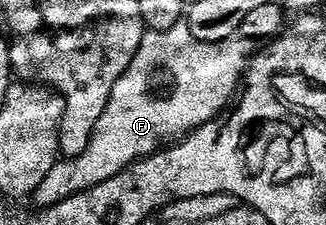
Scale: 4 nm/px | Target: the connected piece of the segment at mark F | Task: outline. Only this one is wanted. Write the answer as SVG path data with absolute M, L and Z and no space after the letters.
M185 21L160 31L144 30L141 45L137 45L137 53L133 53L133 61L129 61L129 69L125 69L125 73L117 77L117 85L113 85L113 93L109 93L109 101L105 101L105 109L101 117L97 117L97 125L93 125L89 143L85 145L85 149L81 149L81 153L55 160L53 169L45 173L41 185L37 185L33 192L34 206L39 209L51 207L65 197L79 194L86 187L109 181L109 177L113 177L135 160L144 159L164 145L182 139L203 123L216 118L232 102L240 86L243 72L253 54L251 47L252 40L244 39L238 33L221 41L199 41L197 37L193 37Z

